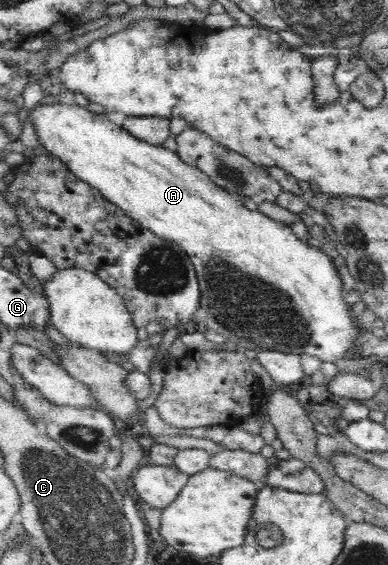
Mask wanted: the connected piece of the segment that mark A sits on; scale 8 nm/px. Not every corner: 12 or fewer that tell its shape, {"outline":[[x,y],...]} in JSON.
{"outline":[[76,103],[51,152],[196,270],[239,351],[362,359],[333,257]]}

